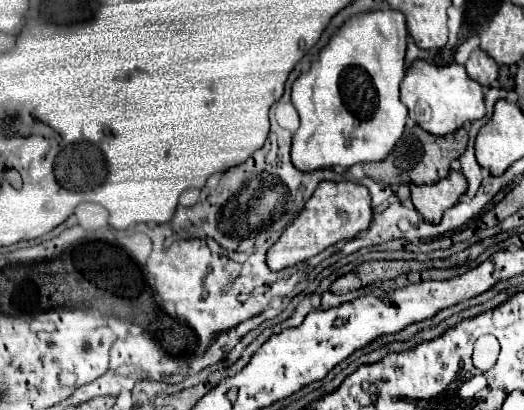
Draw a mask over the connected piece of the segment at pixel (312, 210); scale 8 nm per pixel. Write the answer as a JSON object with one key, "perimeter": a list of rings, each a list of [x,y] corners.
{"perimeter":[[[323,182],[313,192],[313,196],[307,200],[305,208],[299,212],[299,216],[285,228],[281,238],[267,250],[267,266],[271,270],[283,270],[289,266],[295,266],[299,262],[305,262],[313,258],[315,254],[323,252],[327,246],[333,246],[339,240],[353,238],[359,232],[367,230],[371,224],[373,212],[371,212],[371,198],[369,190],[355,182]]]}

